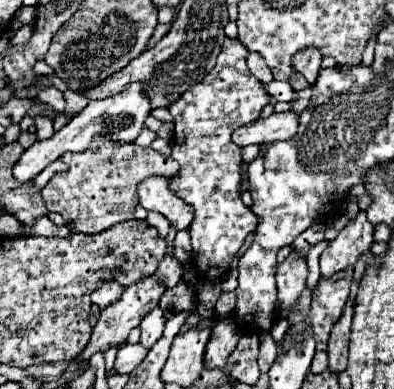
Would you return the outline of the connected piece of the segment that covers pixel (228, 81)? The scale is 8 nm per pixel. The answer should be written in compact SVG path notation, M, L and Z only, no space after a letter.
M226 39L210 75L170 105L170 115L176 125L172 157L180 163L178 179L170 179L170 187L196 211L188 233L192 245L191 259L200 281L218 281L258 223L250 207L240 201L242 149L230 141L234 129L256 121L262 107L270 103L264 83L250 73L246 55L248 51L238 39Z

